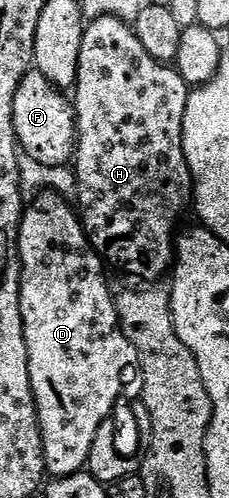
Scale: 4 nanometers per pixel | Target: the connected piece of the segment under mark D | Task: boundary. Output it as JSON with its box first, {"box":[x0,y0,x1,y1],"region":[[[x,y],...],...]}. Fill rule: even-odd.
{"box":[17,192,141,478],"region":[[[45,192],[33,201],[30,199],[21,215],[21,233],[17,239],[21,255],[21,313],[27,338],[31,386],[41,423],[45,470],[53,478],[70,476],[88,465],[99,426],[114,415],[113,407],[125,388],[141,383],[139,354],[123,334],[117,320],[115,296],[109,293],[109,284],[105,281],[106,265],[89,247],[89,238],[78,213],[70,201],[69,204],[53,192]]]}

